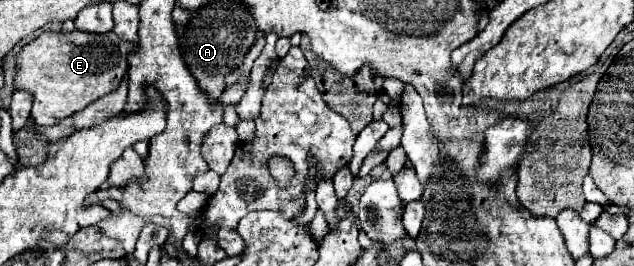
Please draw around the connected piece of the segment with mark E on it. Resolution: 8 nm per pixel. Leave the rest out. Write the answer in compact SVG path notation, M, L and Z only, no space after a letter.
M74 30L70 34L46 32L18 54L16 90L28 90L34 96L32 118L38 126L52 126L84 110L90 102L114 92L128 70L128 54L136 44L124 42L114 32L88 34Z

